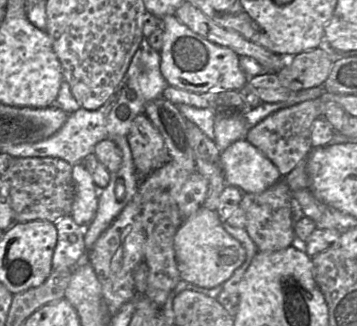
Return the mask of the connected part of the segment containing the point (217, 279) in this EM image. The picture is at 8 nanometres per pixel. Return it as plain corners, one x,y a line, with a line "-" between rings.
204,206
180,226
175,235
174,248
182,280
203,288
223,285
246,259
244,247
226,232
217,210

